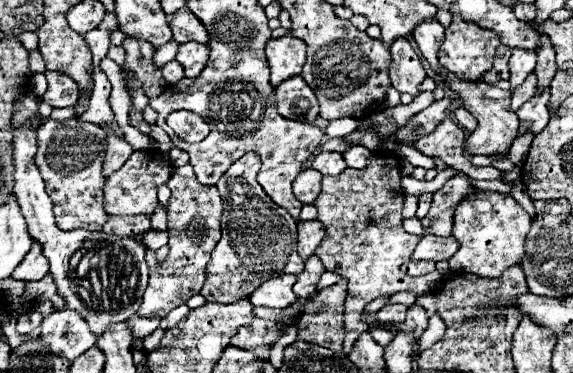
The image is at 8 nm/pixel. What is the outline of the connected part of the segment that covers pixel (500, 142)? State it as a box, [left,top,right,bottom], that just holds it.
[444,70,520,156]

